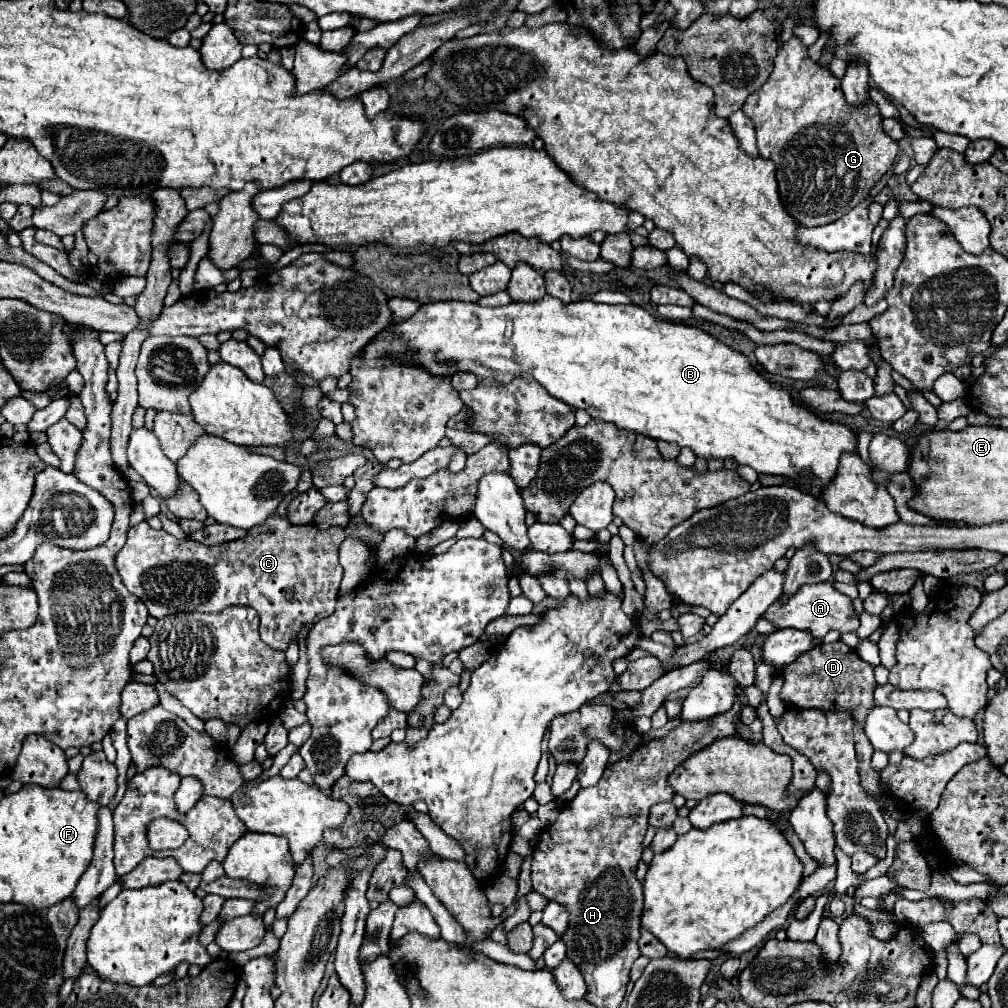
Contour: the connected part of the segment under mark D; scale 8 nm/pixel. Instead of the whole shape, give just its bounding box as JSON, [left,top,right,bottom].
[781,642,897,834]

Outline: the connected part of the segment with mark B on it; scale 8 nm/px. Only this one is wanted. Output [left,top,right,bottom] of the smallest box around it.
[365,296,857,488]

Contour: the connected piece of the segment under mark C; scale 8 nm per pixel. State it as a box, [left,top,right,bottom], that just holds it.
[115,470,345,650]

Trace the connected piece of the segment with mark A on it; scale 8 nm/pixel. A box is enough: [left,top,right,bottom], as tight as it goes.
[763,582,859,640]

